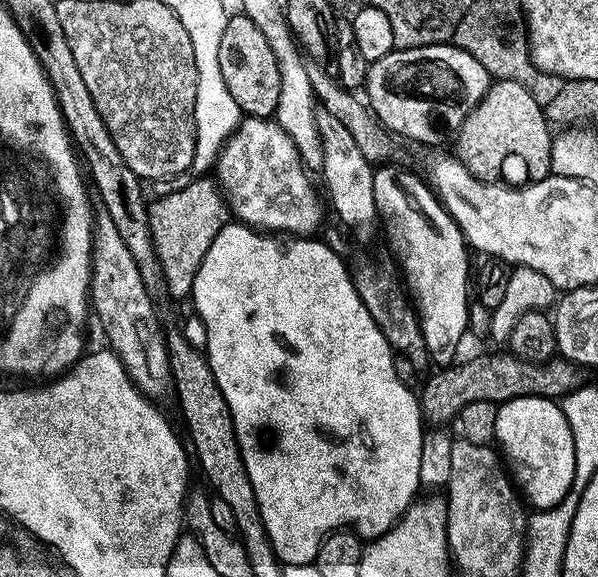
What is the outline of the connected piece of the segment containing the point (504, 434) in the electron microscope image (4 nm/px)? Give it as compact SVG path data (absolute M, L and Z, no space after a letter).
M539 397L515 399L513 402L500 405L497 418L497 442L504 455L506 454L521 469L515 473L516 485L520 488L528 505L536 511L555 509L571 493L576 480L576 444L573 442L572 427L562 407L556 402Z

